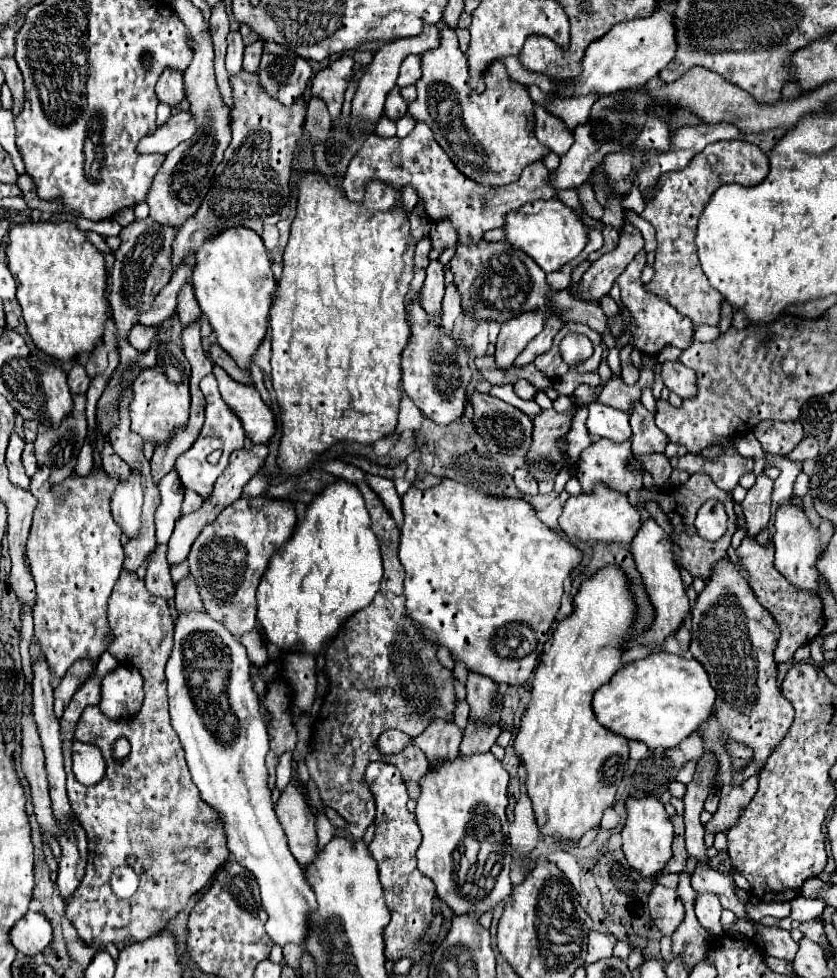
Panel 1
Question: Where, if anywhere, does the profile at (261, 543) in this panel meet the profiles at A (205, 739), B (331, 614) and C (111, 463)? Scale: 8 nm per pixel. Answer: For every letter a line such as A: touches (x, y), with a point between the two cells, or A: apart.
A: touches (222, 624)
B: touches (264, 572)
C: apart

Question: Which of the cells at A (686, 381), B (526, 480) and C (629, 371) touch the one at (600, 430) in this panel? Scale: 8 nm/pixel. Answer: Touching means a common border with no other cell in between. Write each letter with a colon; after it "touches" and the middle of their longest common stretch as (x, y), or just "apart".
A: apart
B: apart
C: apart

